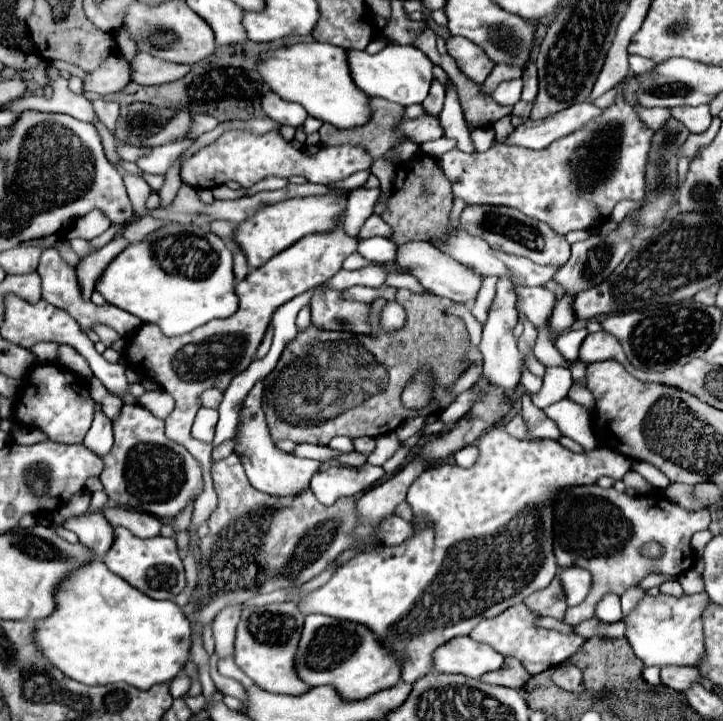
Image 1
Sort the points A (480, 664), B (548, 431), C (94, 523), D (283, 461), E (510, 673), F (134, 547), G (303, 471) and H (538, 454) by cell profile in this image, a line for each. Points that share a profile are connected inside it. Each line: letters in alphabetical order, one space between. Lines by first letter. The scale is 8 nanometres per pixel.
A
B
C
D G
E
F
H

